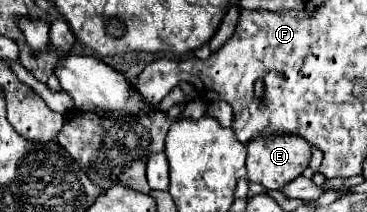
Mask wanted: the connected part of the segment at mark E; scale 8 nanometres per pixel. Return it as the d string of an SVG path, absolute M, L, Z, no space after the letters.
M267 135L267 139L251 139L247 143L247 179L261 183L265 189L281 189L295 177L299 177L311 159L311 145L297 135Z

